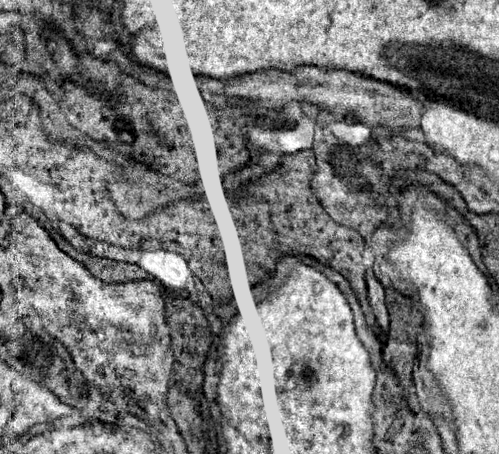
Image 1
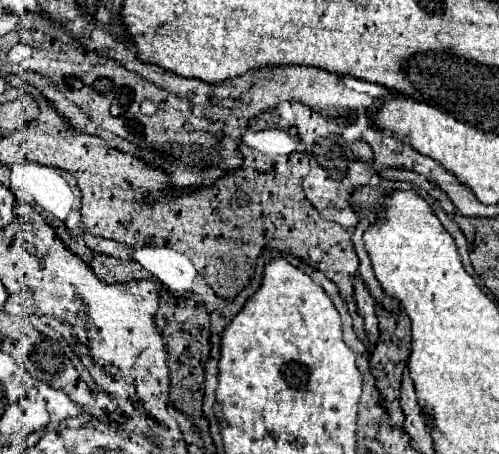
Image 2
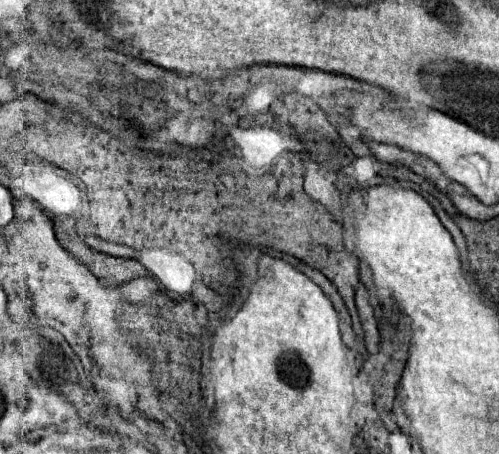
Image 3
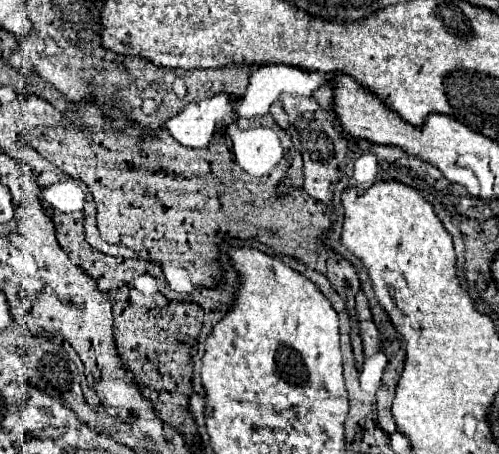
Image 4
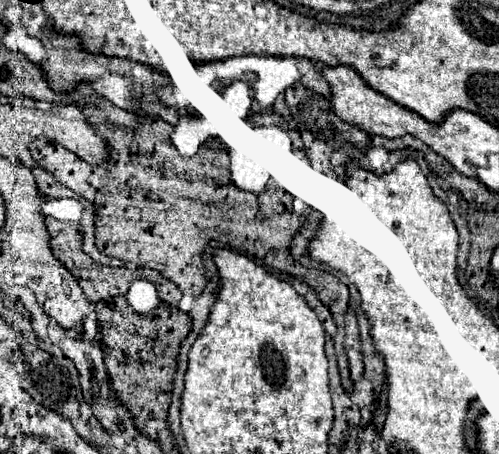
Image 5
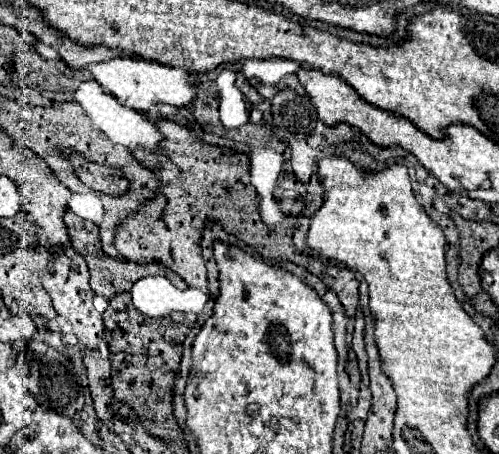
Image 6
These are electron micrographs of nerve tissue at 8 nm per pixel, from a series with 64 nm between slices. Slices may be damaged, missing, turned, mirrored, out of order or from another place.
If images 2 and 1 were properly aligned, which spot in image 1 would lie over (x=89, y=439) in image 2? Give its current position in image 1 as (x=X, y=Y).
(x=80, y=441)

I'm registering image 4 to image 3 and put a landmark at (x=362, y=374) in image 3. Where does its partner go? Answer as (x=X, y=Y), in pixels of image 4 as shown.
(x=362, y=374)

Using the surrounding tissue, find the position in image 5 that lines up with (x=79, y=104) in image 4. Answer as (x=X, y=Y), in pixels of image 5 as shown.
(x=71, y=110)

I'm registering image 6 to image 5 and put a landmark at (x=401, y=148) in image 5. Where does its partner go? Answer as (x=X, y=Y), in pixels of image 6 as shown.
(x=389, y=158)

